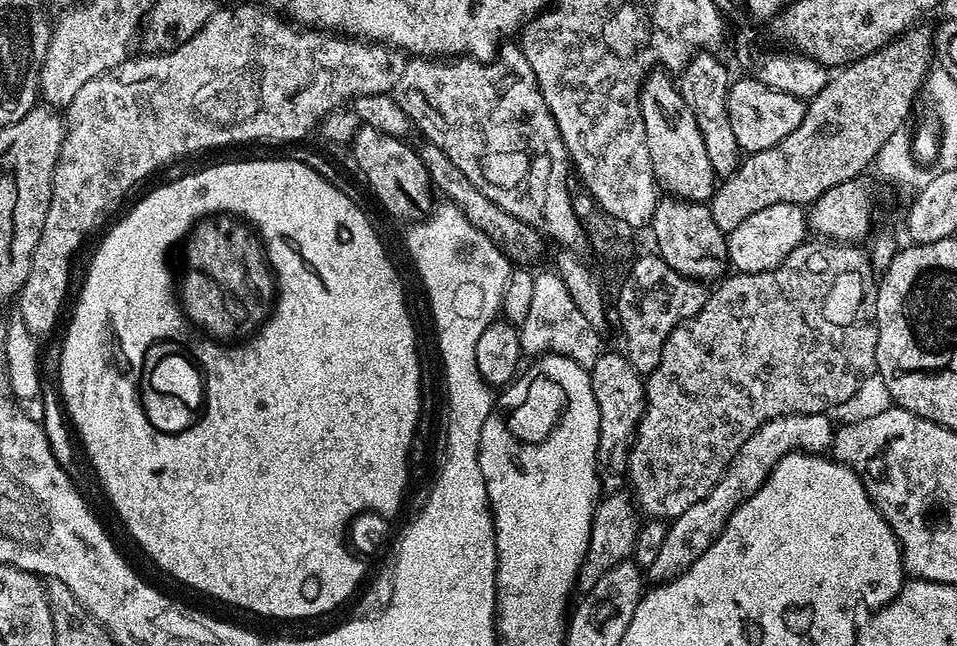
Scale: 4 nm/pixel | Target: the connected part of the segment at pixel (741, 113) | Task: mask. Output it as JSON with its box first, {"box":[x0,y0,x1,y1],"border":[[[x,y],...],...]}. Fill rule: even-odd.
{"box":[728,78,805,154],"border":[[[755,78],[733,79],[728,90],[730,126],[734,129],[738,146],[748,154],[766,150],[794,134],[794,130],[802,126],[805,107],[805,101],[799,100],[794,94],[768,88]]]}

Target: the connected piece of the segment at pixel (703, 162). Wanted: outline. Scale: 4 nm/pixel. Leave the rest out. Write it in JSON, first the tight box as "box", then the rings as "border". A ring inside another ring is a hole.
{"box":[640,70,718,201],"border":[[[653,70],[648,73],[640,88],[640,109],[657,185],[665,193],[682,200],[711,201],[712,193],[718,187],[718,177],[710,166],[710,154],[706,154],[706,142],[702,142],[698,122],[690,106],[686,106],[677,81],[667,71]]]}

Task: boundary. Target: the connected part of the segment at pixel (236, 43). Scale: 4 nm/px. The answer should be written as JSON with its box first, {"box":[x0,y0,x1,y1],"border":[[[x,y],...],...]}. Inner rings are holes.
{"box":[18,4,406,338],"border":[[[236,4],[232,12],[228,8],[221,7],[194,34],[194,38],[181,40],[175,48],[168,52],[153,52],[151,54],[133,55],[124,60],[120,65],[114,66],[101,76],[94,77],[86,82],[73,101],[66,107],[66,131],[62,150],[56,159],[56,169],[52,175],[52,197],[50,198],[50,210],[46,214],[46,226],[42,230],[42,238],[38,238],[38,246],[32,251],[32,269],[26,278],[23,288],[18,293],[20,300],[20,312],[18,319],[23,322],[28,331],[37,338],[43,338],[56,324],[60,316],[60,307],[68,296],[68,275],[72,272],[72,255],[80,248],[87,232],[96,228],[96,223],[135,186],[139,180],[144,180],[155,168],[176,160],[179,156],[188,156],[191,152],[200,152],[203,148],[220,148],[223,144],[248,144],[251,140],[273,140],[276,144],[284,144],[287,140],[300,140],[307,132],[315,133],[318,125],[329,112],[341,107],[345,102],[352,102],[361,95],[382,95],[391,93],[395,89],[398,78],[402,78],[402,70],[406,63],[403,51],[397,50],[384,42],[365,42],[360,38],[349,38],[343,34],[337,34],[332,30],[321,30],[311,26],[301,26],[291,19],[285,18],[279,11],[267,6],[259,8],[256,4]]]}

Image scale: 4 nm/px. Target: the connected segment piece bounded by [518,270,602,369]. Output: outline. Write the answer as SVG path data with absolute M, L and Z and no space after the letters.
M537 271L534 275L534 295L530 302L530 311L518 326L520 333L520 351L525 357L539 358L546 355L565 356L578 366L591 369L602 353L601 333L596 332L585 316L574 306L570 291L563 284L563 278L555 271Z

